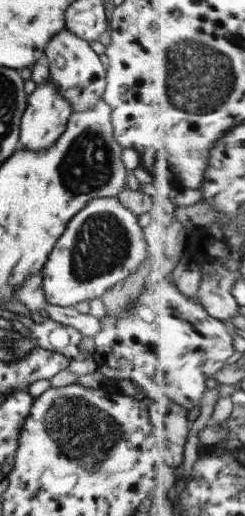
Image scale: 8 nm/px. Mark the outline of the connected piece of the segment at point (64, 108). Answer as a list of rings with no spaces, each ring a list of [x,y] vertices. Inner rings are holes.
[[[48,78],[36,84],[32,93],[26,96],[26,107],[19,119],[18,146],[26,148],[26,151],[44,151],[44,148],[50,147],[64,131],[70,114],[71,105],[68,100]]]

